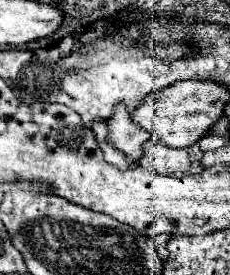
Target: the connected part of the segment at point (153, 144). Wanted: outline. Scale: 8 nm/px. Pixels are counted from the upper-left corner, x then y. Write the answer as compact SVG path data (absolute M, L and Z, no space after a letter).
M147 141L143 145L143 155L137 163L161 175L172 176L178 173L194 175L203 170L202 157L203 151L197 144L187 149L169 149L157 141Z

